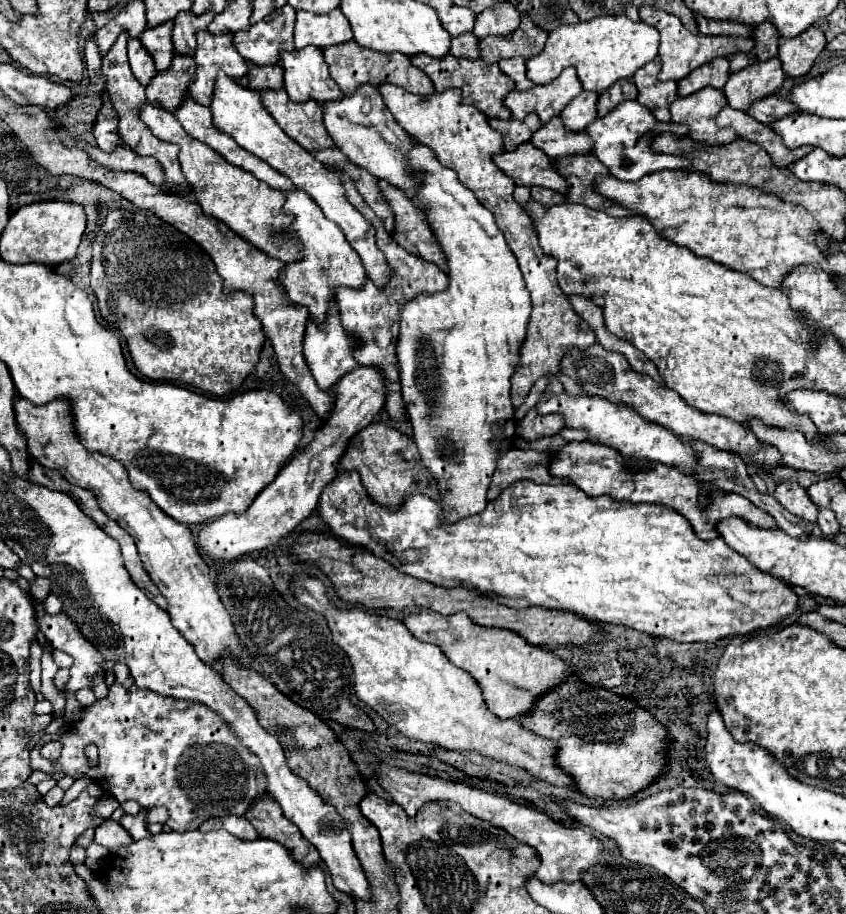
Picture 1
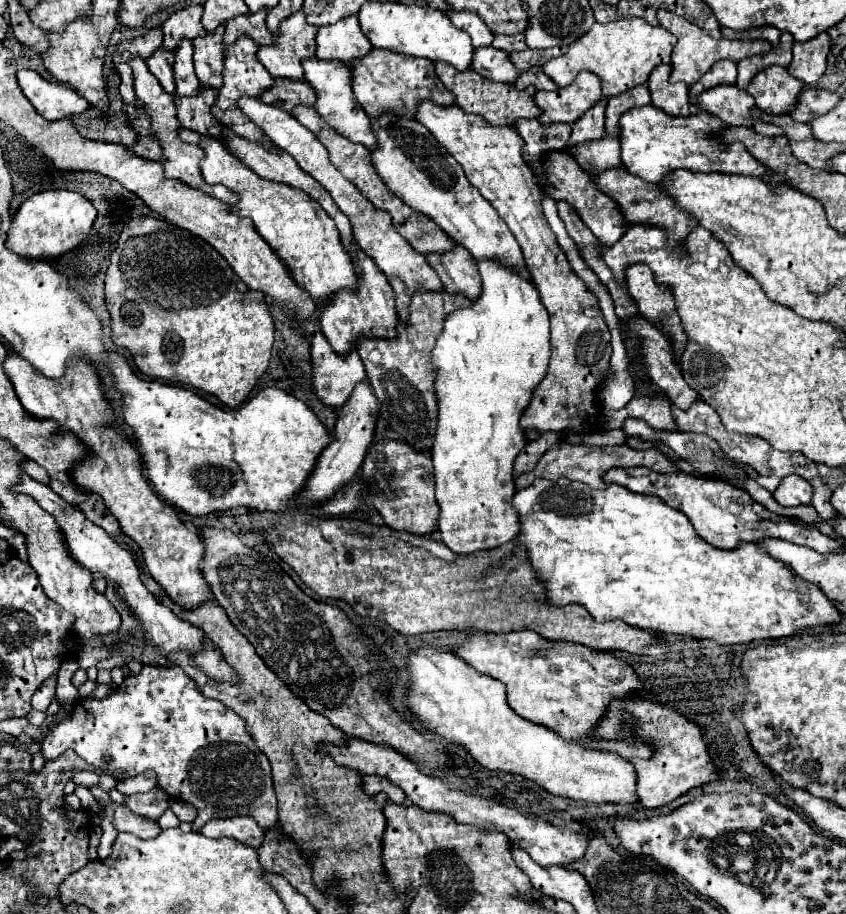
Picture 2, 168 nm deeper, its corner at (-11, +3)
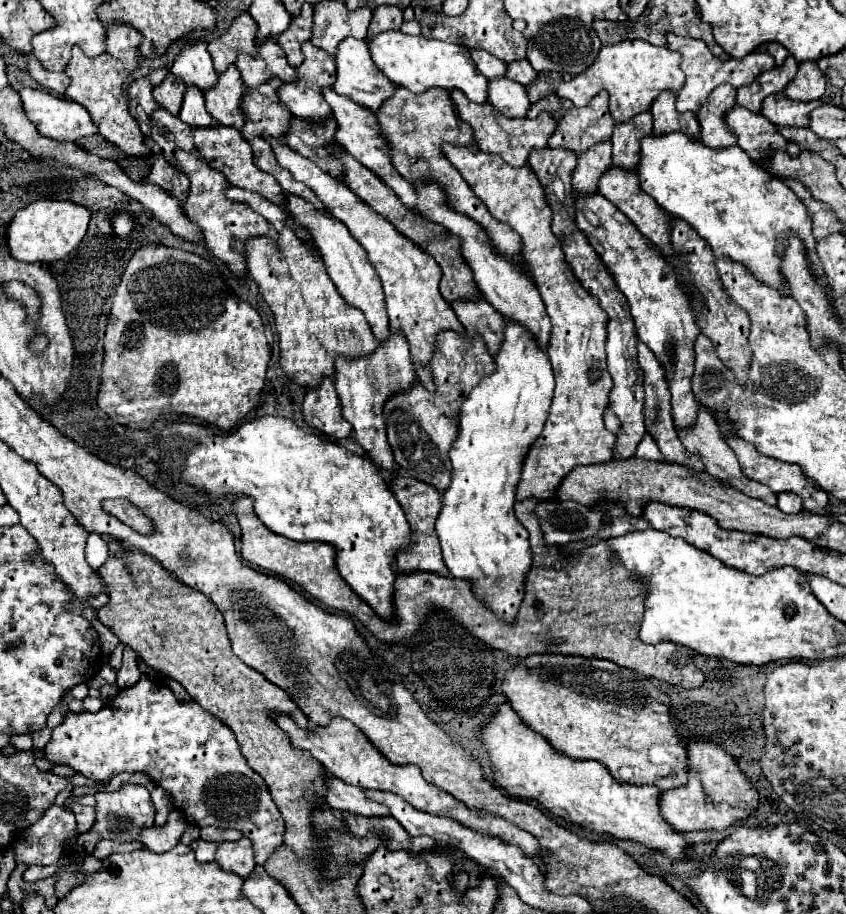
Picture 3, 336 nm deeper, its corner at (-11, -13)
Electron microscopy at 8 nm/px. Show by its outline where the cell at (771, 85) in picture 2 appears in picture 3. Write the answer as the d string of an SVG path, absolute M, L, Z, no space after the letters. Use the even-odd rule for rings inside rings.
M783 92L767 96L761 106L761 114L775 126L795 126L805 128L809 124L809 112L821 106L821 100L815 102L797 102L787 98Z

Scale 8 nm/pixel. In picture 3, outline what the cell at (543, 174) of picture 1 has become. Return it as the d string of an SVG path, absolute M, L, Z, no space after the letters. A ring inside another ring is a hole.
M579 192L575 196L575 224L577 228L581 228L589 244L605 262L617 288L625 294L631 308L631 316L635 320L635 330L639 340L653 350L657 360L661 360L671 390L675 424L691 426L699 410L699 402L693 398L689 384L695 362L693 344L695 338L699 336L699 326L693 320L693 312L689 310L689 300L681 292L673 268L669 268L669 264L661 260L661 254L657 254L655 246L645 236L641 236L641 232L637 232L637 226L597 192L595 194Z

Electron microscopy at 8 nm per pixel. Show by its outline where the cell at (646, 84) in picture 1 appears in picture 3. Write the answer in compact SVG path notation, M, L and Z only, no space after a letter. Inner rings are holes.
M665 90L657 96L651 106L653 114L653 132L667 134L667 132L685 132L689 136L699 136L699 122L693 112L677 112L675 110L675 94Z

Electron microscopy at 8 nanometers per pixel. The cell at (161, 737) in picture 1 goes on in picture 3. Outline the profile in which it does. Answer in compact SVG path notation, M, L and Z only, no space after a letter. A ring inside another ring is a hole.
M145 674L135 686L119 690L119 694L109 700L97 714L67 712L63 724L53 728L51 740L45 746L45 758L53 764L67 764L93 782L109 782L121 772L147 774L157 786L171 794L173 806L183 812L189 824L199 828L217 826L223 830L241 830L253 842L257 856L255 862L259 866L265 864L273 850L283 846L283 818L271 800L265 780L255 770L251 770L243 758L235 734L221 720L205 712L197 702L177 700L163 682L153 682Z

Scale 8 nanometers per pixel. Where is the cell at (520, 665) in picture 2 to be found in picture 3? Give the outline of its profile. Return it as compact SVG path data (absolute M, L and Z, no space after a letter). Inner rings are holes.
M533 654L505 672L501 692L509 700L517 716L553 744L553 748L569 758L579 754L583 760L597 760L622 783L653 784L669 790L687 782L687 752L669 720L669 698L657 690L649 678L633 670L621 668L609 660Z

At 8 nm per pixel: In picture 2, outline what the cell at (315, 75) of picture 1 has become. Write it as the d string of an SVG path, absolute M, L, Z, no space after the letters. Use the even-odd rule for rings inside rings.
M315 58L303 60L303 68L305 68L307 82L317 92L315 110L321 114L321 118L329 126L333 126L339 134L343 134L345 138L349 138L353 142L359 142L369 150L377 148L377 138L375 138L375 134L371 130L371 118L365 114L365 110L361 108L361 104L357 102L357 98L353 94L351 70L345 68L343 64L325 64L325 60L315 60Z

